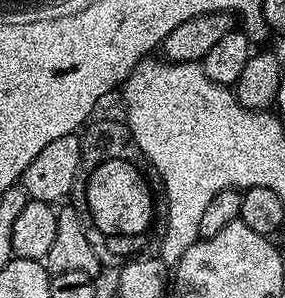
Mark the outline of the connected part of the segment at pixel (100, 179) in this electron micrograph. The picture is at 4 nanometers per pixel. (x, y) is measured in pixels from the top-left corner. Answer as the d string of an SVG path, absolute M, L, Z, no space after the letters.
M107 160L88 171L89 183L83 190L87 200L91 226L99 232L115 236L144 235L153 222L153 194L142 171L127 160Z

